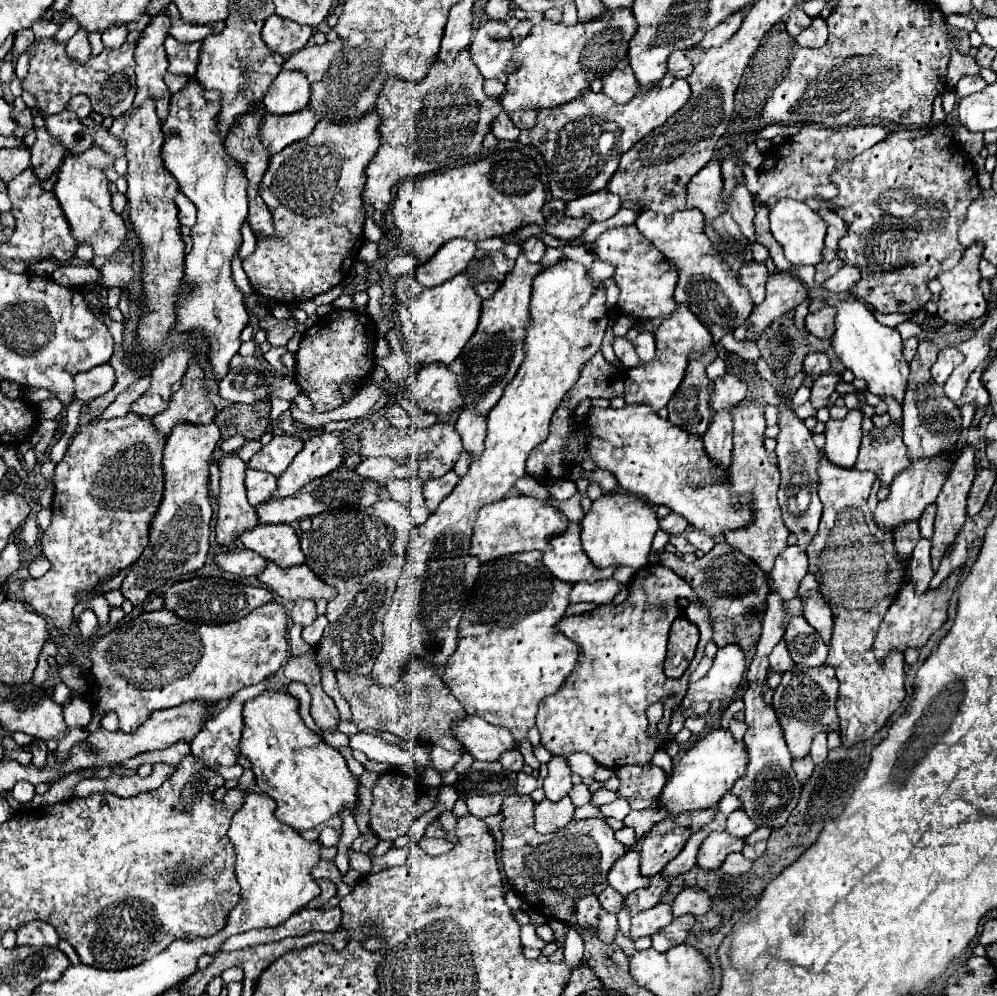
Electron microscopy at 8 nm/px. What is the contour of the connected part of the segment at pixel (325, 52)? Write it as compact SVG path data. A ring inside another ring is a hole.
M342 39L328 41L324 45L306 45L304 49L296 51L284 61L284 69L300 69L308 75L310 83L322 81L324 75L328 73L332 59L344 49Z

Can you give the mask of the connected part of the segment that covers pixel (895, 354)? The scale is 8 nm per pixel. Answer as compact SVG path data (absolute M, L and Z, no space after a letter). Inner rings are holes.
M826 299L826 305L836 309L834 315L834 335L830 339L832 351L844 363L846 369L854 373L856 379L868 383L868 391L874 395L892 395L902 403L906 383L908 383L908 363L902 357L902 339L896 329L878 323L868 311L866 303L860 299Z

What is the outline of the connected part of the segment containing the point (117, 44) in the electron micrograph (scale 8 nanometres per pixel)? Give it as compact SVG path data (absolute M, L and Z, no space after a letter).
M112 27L110 31L102 33L102 41L106 49L120 49L126 43L128 29L126 27Z

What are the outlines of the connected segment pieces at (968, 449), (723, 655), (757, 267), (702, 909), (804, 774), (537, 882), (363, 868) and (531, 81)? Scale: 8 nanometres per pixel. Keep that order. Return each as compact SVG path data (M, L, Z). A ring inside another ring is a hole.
M966 445L962 449L962 453L958 455L958 459L954 461L954 467L948 473L948 477L946 477L946 481L938 493L938 499L936 499L936 521L934 521L934 535L932 535L932 567L934 567L934 571L938 569L938 563L944 555L944 551L950 549L950 543L954 543L956 533L960 531L960 527L966 519L966 497L968 497L974 475L976 475L974 447Z
M726 645L718 649L706 677L690 685L681 703L683 710L686 711L692 703L698 701L712 703L712 701L732 699L744 679L744 671L746 671L746 661L740 647Z
M754 261L748 263L746 267L742 267L738 279L740 279L742 287L746 287L746 291L750 293L752 303L760 305L766 295L766 279L768 279L764 263L754 263Z
M684 887L676 895L676 899L670 903L670 907L672 907L674 917L686 915L686 913L704 915L710 909L710 897L700 887Z
M806 755L802 761L796 761L796 763L794 763L796 779L798 779L798 783L800 783L800 785L804 785L804 783L810 779L810 775L812 775L812 769L814 769L814 763L812 763L810 755Z
M530 795L506 797L502 805L504 839L500 853L504 853L504 873L510 887L516 889L532 911L568 925L596 927L602 939L614 941L618 921L616 915L600 907L598 891L606 885L610 863L614 863L626 847L616 841L604 817L570 821L562 831L540 835L534 828L534 807Z
M352 851L352 853L350 853L350 867L356 869L356 871L364 877L364 875L368 875L368 873L372 871L372 861L370 861L370 857L368 857L366 853L356 853L356 851Z
M606 9L600 17L578 21L574 25L542 19L530 29L528 37L514 47L514 55L522 59L522 67L510 75L506 93L500 97L504 111L512 113L528 107L558 107L578 99L592 81L604 79L622 59L626 59L628 43L634 33L636 19L630 9Z

